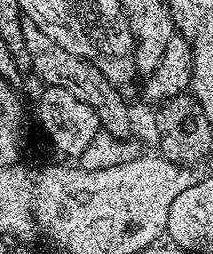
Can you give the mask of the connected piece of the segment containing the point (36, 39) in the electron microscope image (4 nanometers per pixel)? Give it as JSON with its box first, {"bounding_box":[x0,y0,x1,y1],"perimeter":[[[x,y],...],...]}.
{"bounding_box":[23,19,131,137],"perimeter":[[[30,19],[24,20],[23,38],[25,39],[26,56],[31,56],[31,65],[35,68],[36,75],[43,80],[44,86],[61,87],[65,91],[70,91],[72,95],[77,95],[77,99],[81,99],[81,103],[89,103],[89,107],[93,107],[93,111],[97,111],[100,126],[106,132],[108,129],[113,136],[123,137],[130,131],[131,117],[127,114],[127,105],[123,102],[122,95],[119,94],[122,92],[116,86],[110,85],[105,79],[105,75],[101,75],[101,71],[97,71],[97,67],[93,67],[77,55],[69,55],[69,51],[65,51],[65,47],[53,43],[53,39],[49,39],[49,35],[45,35],[45,31],[41,31],[39,24]]]}

